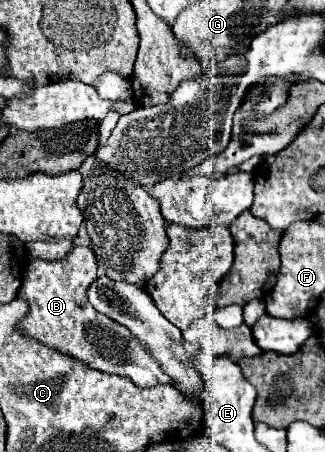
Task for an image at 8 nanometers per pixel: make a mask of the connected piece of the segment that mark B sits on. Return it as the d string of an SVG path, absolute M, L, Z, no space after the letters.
M74 247L62 261L30 261L24 277L20 295L28 301L30 311L20 321L20 329L36 337L38 341L54 347L66 355L76 357L92 369L124 375L132 379L138 387L152 387L156 383L172 383L168 375L164 375L158 363L148 355L148 351L140 345L140 341L122 325L114 323L110 317L98 313L90 303L86 289L98 277L96 257L90 247Z

